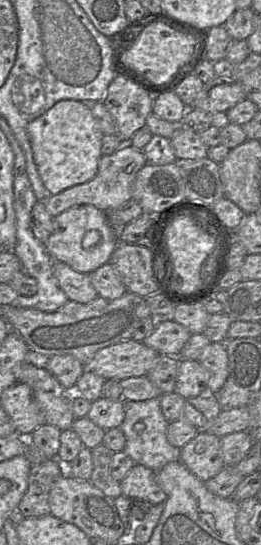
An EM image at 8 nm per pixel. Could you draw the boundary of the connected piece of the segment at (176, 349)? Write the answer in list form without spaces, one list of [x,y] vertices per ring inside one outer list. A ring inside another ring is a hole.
[[[161,321],[142,342],[160,354],[179,357],[190,336],[189,330],[176,321]]]

